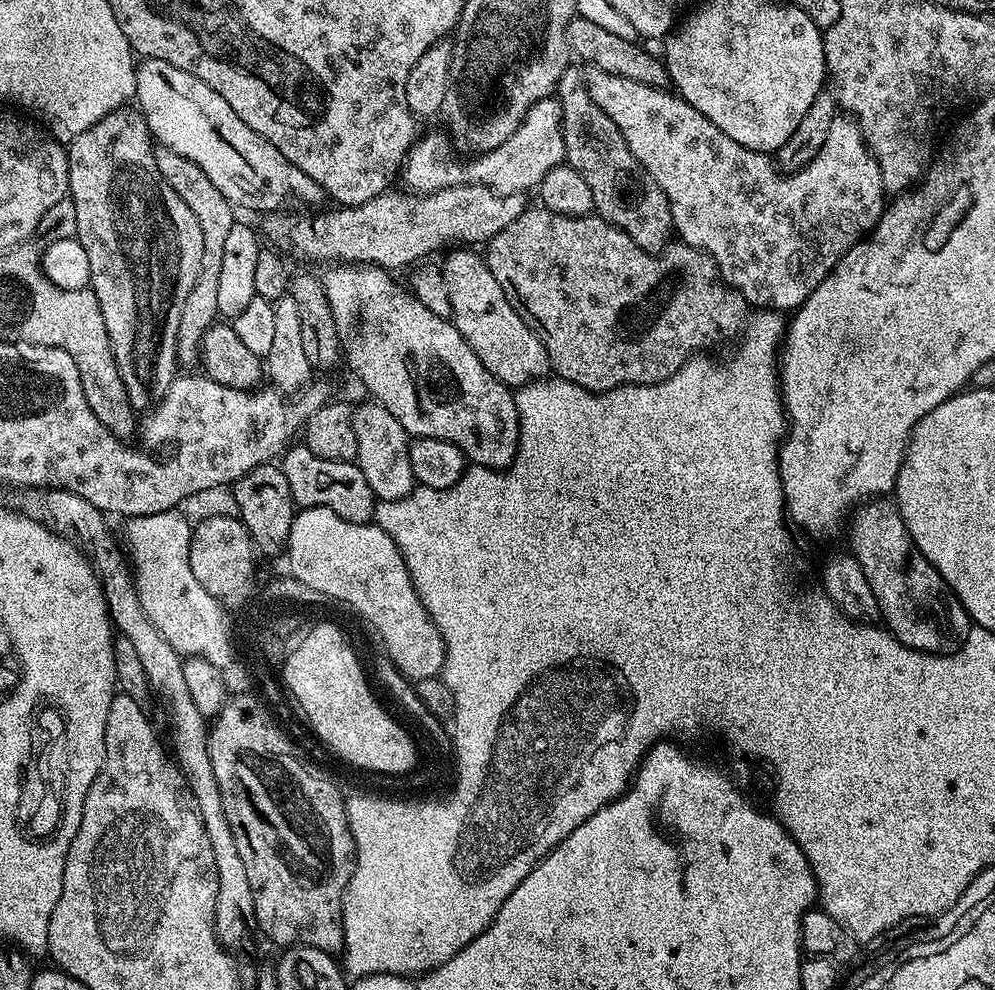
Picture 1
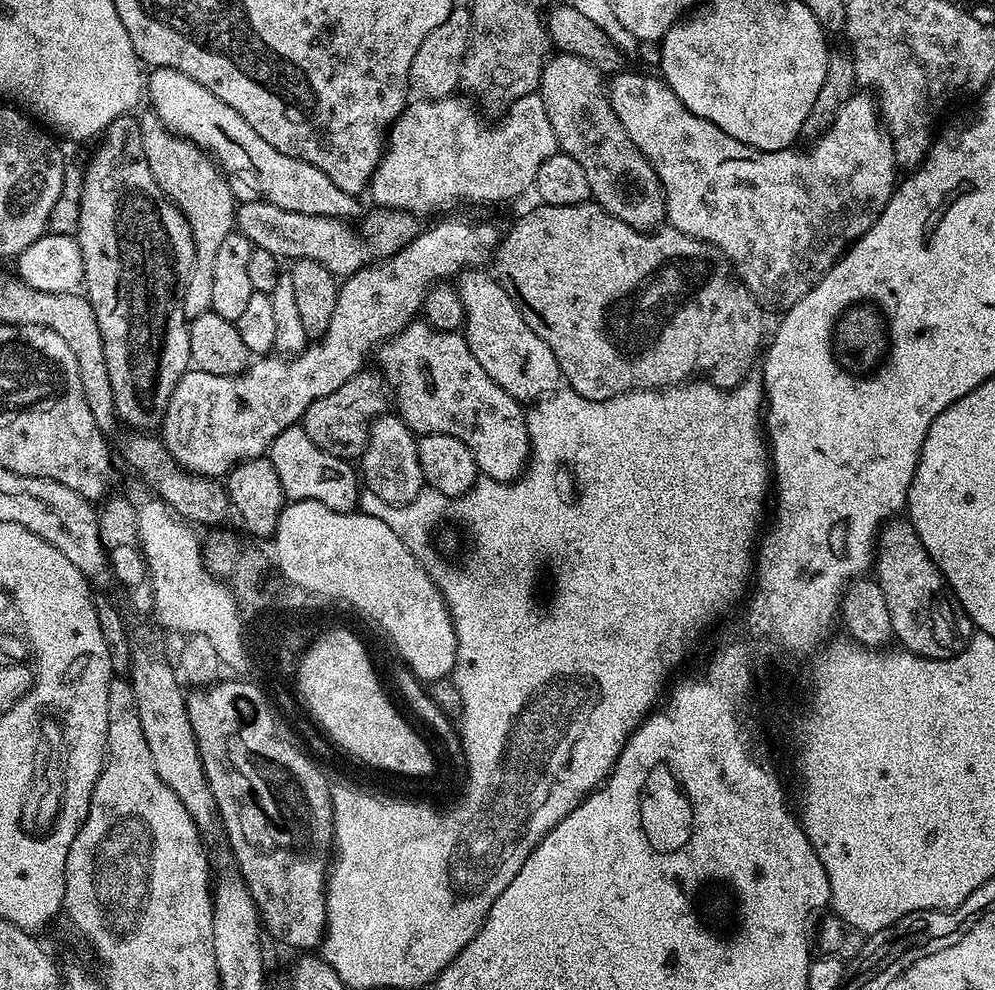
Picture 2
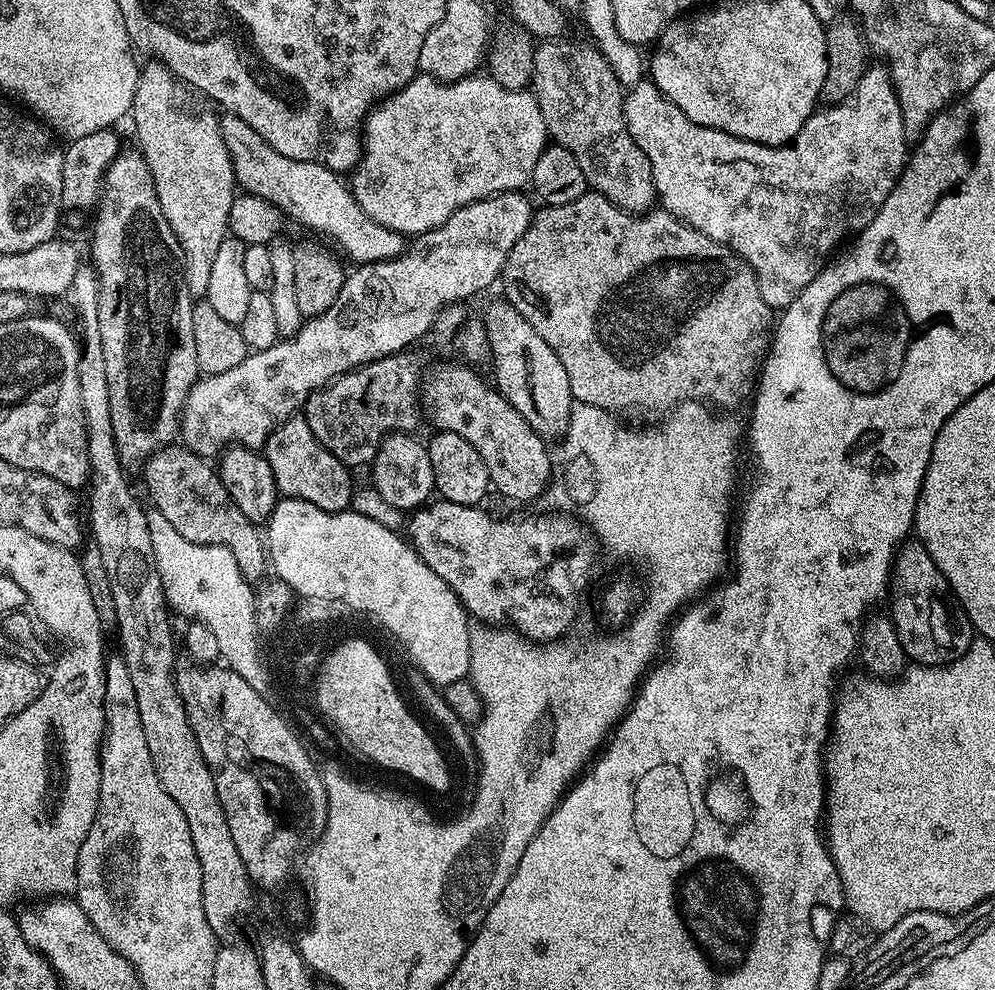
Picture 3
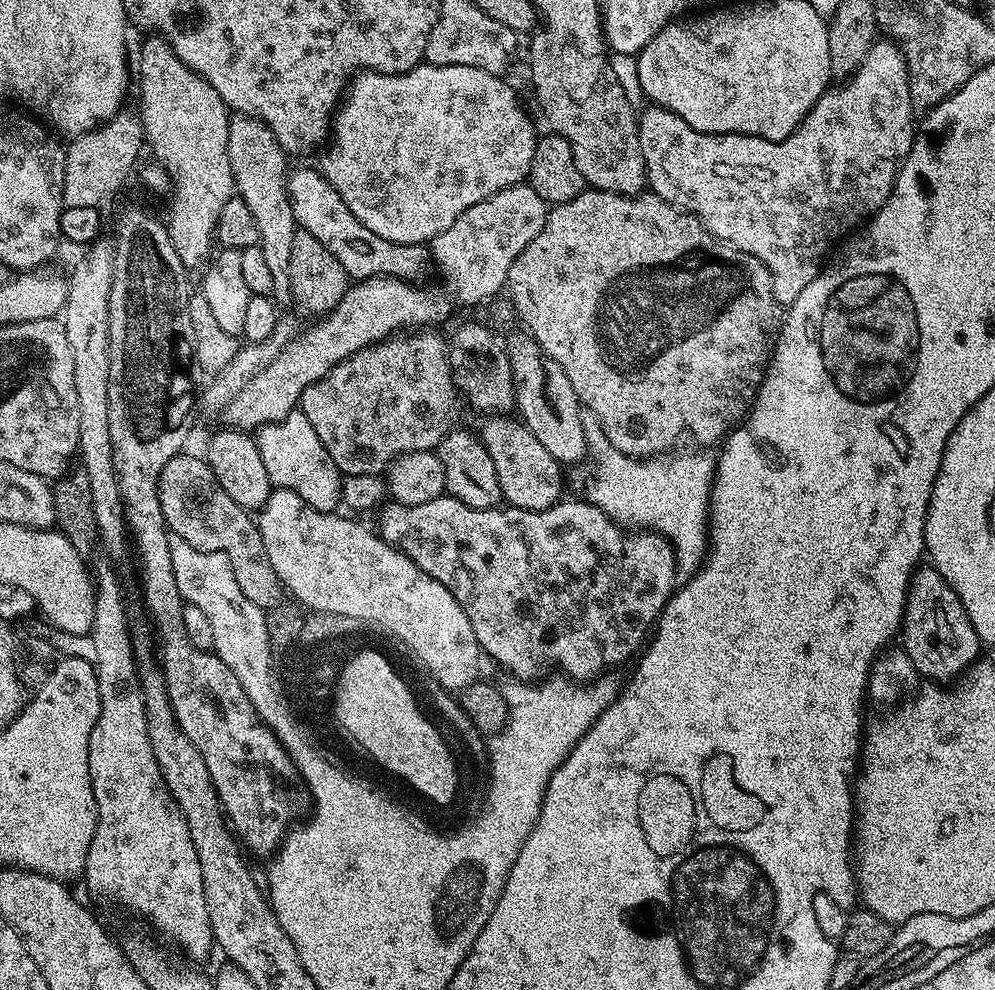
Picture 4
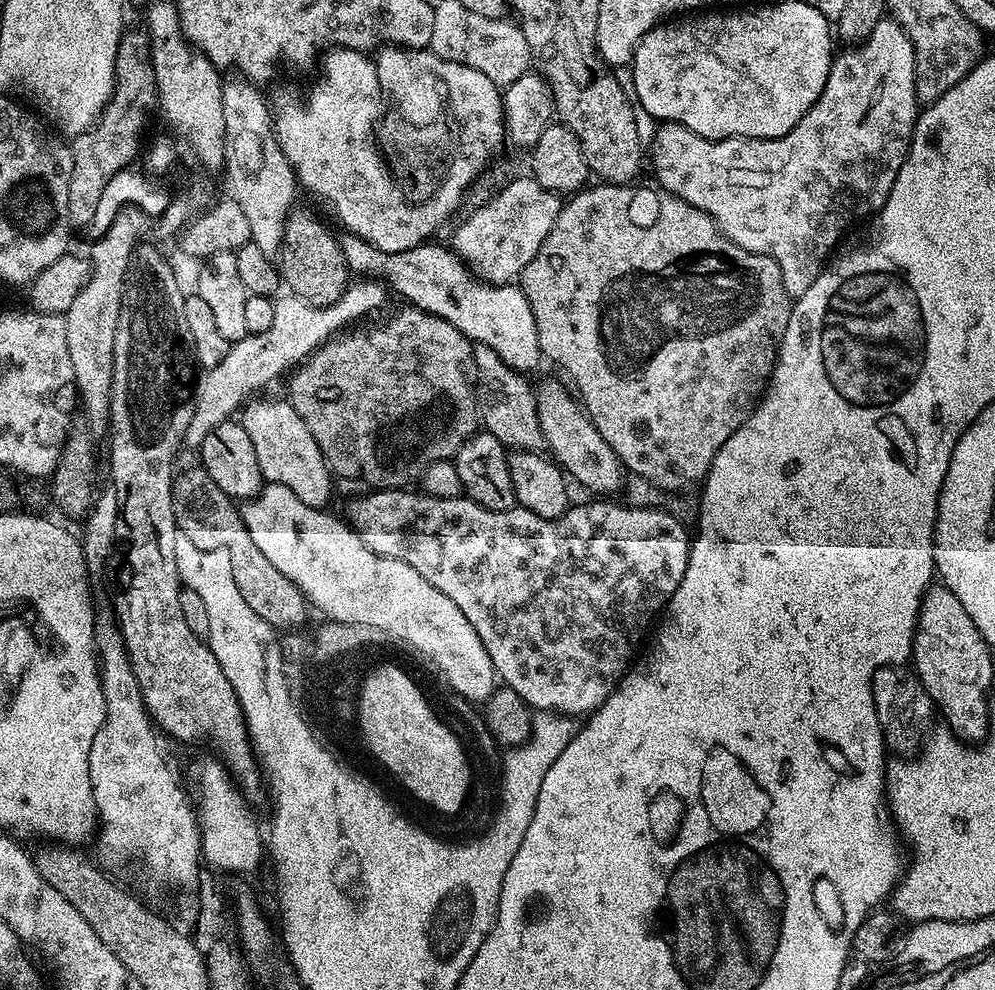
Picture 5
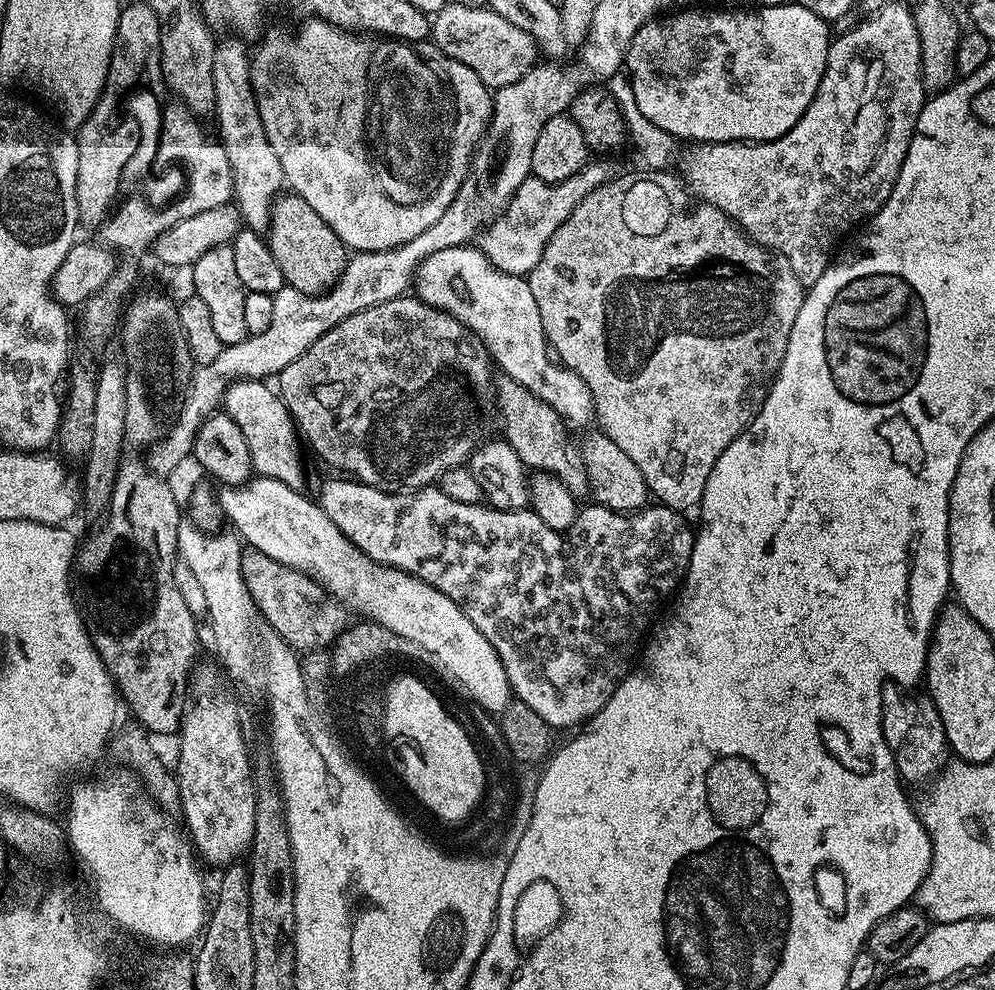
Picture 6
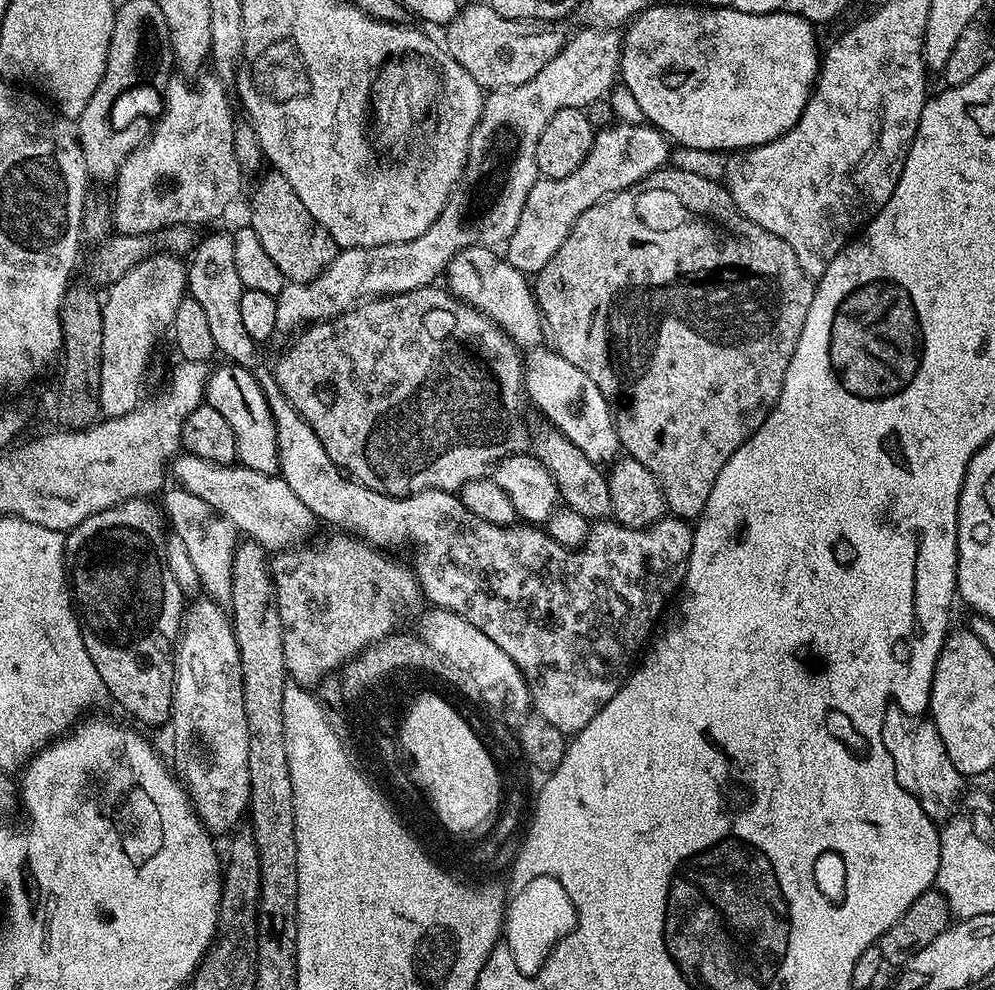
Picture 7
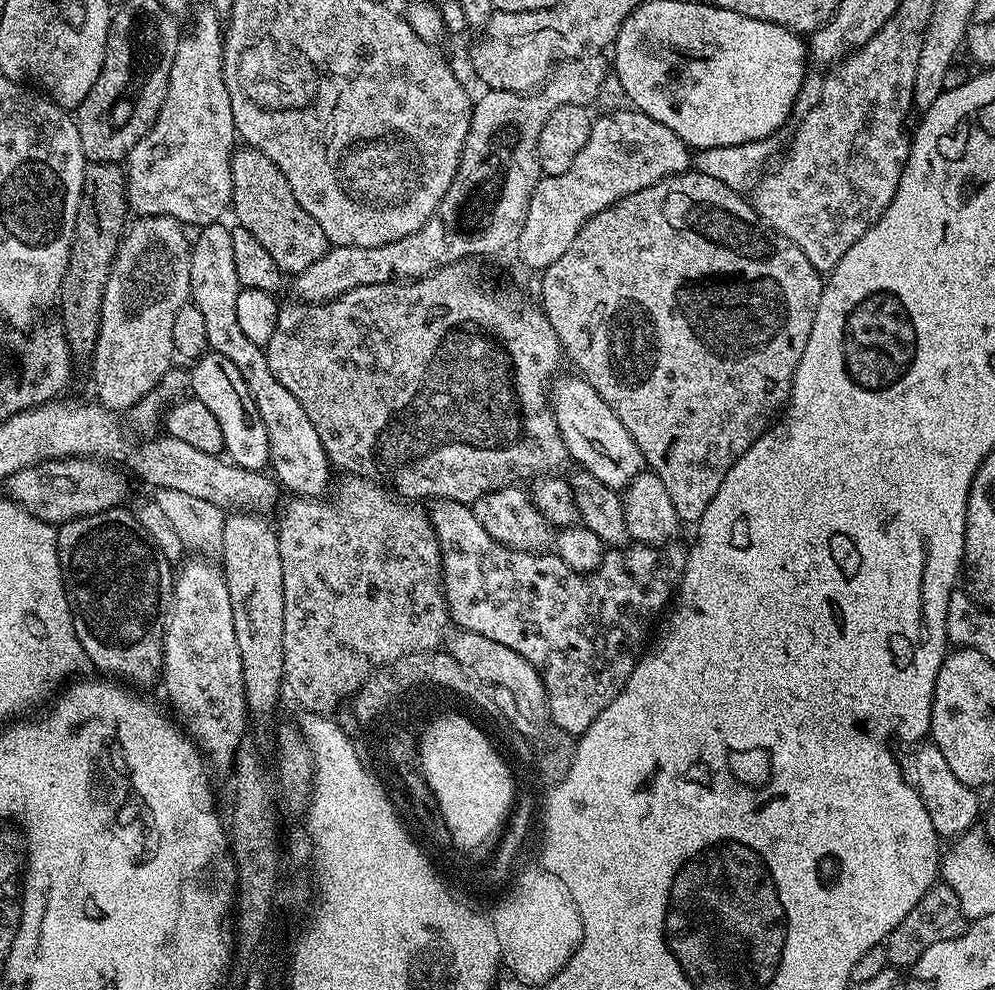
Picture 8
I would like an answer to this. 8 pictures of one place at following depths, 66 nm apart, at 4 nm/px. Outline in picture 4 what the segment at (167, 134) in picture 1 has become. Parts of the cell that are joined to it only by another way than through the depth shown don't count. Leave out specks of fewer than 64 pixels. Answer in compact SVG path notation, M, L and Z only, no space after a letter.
M315 167L300 168L297 172L295 169L291 173L288 182L288 197L297 225L303 231L314 234L314 238L318 238L318 242L322 242L322 246L326 246L326 250L330 250L330 254L334 254L334 258L342 262L342 270L346 270L346 274L353 281L369 280L371 276L393 276L399 280L416 282L419 281L419 276L430 268L430 252L425 245L389 242L386 238L378 238L374 230L366 230L366 226L362 226L362 222L354 218L350 206L342 202L342 194L338 194L338 190L334 190L334 186L330 186L330 182Z

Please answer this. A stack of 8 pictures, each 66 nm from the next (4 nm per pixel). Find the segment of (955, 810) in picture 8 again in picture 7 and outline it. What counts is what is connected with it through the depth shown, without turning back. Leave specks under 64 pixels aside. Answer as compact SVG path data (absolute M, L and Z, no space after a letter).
M898 706L889 707L884 715L882 742L886 746L886 754L890 754L894 762L898 786L902 786L902 790L906 790L920 803L929 818L937 822L947 820L957 807L956 799L963 794L966 780L954 762L950 762L950 754L946 754L946 746L932 719L911 716Z

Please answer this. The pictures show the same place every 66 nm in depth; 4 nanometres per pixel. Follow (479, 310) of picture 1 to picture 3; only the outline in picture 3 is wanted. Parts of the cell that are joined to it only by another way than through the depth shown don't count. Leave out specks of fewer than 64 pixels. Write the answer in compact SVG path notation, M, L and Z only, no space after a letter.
M499 299L489 306L484 320L489 336L490 364L496 367L494 387L508 399L514 410L518 410L518 414L522 414L522 418L526 418L526 422L530 422L539 436L563 437L568 430L574 403L566 369L562 362L558 362L558 354L542 342L542 334L538 334L538 330L534 330L534 326L530 326L507 299Z

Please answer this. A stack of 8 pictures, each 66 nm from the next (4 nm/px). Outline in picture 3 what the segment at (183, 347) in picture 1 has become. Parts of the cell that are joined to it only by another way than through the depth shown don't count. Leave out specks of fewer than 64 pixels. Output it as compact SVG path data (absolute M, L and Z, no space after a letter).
M149 59L147 63L148 65L140 68L130 121L132 120L133 126L136 127L136 140L140 143L137 144L138 150L144 156L146 166L152 175L162 214L166 214L166 222L170 222L180 243L188 294L193 298L204 298L208 295L214 254L218 254L218 246L222 246L225 236L229 235L230 206L238 188L234 166L226 142L220 133L220 120L208 112L195 112L194 109L188 108L190 92L179 78L159 60Z

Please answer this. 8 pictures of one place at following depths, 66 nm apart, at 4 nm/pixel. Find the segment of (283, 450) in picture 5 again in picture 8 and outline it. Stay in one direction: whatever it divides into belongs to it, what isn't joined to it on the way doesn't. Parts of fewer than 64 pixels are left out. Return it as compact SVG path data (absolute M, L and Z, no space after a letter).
M205 352L191 365L190 392L218 418L227 459L251 472L264 472L269 467L266 426L262 426L262 418L258 418L258 406L254 406L254 398L250 398L250 390L242 374L238 374L238 366L234 366L230 358L222 358L222 354Z

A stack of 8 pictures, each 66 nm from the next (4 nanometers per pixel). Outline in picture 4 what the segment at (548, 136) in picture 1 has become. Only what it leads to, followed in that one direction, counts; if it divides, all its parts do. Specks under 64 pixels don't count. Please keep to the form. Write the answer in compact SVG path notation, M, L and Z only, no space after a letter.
M421 62L408 72L397 76L383 76L381 72L361 71L351 77L346 88L346 99L337 107L334 113L334 123L330 128L330 143L327 145L328 153L318 163L318 171L325 176L342 194L342 202L350 206L354 218L366 226L366 230L374 230L378 238L386 238L389 242L399 244L423 244L427 245L438 234L458 218L470 206L474 206L483 200L491 200L495 192L501 192L503 188L509 188L515 184L527 181L530 162L534 158L538 131L532 125L530 117L524 113L516 92L507 84L504 76L490 74L484 68L474 66L438 66Z

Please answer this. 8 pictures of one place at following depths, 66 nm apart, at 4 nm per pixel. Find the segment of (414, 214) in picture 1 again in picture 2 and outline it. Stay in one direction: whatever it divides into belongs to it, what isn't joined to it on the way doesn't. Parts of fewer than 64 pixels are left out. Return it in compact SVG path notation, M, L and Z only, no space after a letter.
M243 202L236 209L235 231L240 232L246 238L250 238L253 248L270 250L270 254L280 257L284 262L295 262L298 260L309 260L326 266L333 276L347 278L358 270L375 265L389 256L401 252L418 233L418 220L410 212L395 212L392 208L377 207L368 217L365 215L359 221L360 229L355 232L348 220L335 220L329 216L314 216L312 214L298 214L290 210L282 210L282 206L274 206L270 202Z

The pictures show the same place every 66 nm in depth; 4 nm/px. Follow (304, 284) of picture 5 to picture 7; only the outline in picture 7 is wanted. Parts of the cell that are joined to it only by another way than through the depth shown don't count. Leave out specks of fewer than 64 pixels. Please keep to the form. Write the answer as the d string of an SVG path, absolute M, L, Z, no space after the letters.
M268 170L252 192L250 226L254 234L258 234L258 242L262 242L266 254L270 254L278 270L282 270L285 281L293 284L305 284L318 278L318 274L332 265L338 251L334 238L330 238L318 218L302 206L302 198L294 194L294 186L290 186L284 175L275 170Z

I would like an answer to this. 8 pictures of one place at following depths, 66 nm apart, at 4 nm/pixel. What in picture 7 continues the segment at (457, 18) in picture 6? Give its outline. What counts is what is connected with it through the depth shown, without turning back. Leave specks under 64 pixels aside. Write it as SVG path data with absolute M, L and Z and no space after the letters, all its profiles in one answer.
M486 2L461 7L460 12L443 29L443 43L448 53L457 60L485 90L513 88L522 86L522 82L530 82L554 54L564 47L565 37L555 32L548 22L529 22L527 20L507 20L502 18Z

